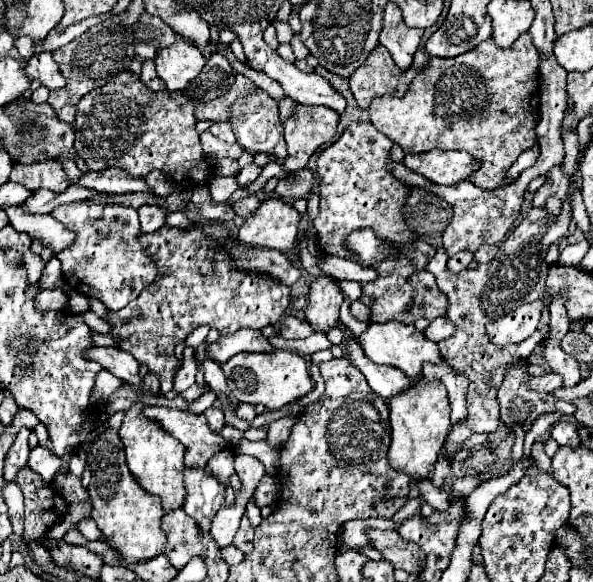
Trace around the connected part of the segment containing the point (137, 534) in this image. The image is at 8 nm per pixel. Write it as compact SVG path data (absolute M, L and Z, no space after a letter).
M106 428L90 446L88 462L92 480L88 486L92 500L92 518L100 532L110 540L110 546L122 554L126 562L148 560L164 552L164 532L160 530L160 518L164 516L162 502L158 496L140 490L136 478L128 470L126 454L118 436L118 430Z

